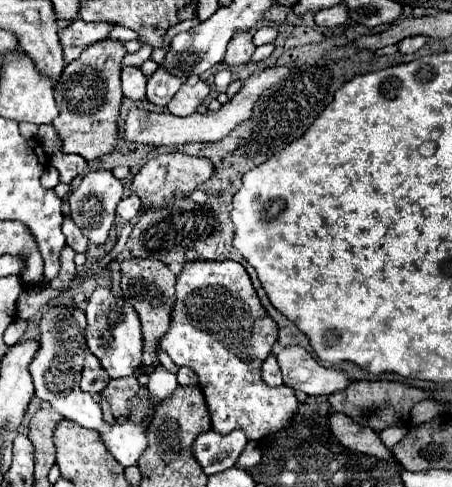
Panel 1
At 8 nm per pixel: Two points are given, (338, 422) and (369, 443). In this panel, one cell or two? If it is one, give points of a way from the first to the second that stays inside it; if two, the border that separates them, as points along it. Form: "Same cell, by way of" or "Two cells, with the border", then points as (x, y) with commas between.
Same cell, by way of (352, 439)

